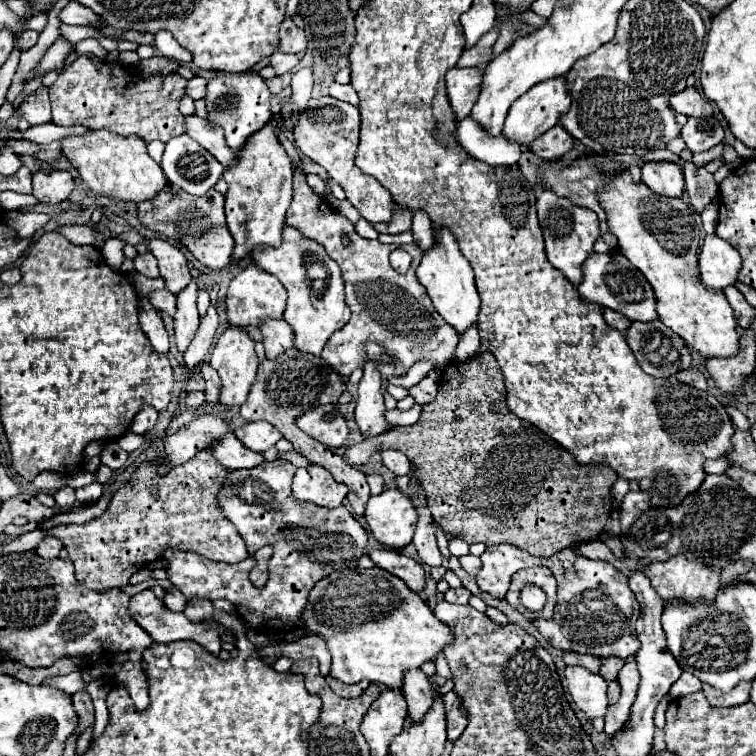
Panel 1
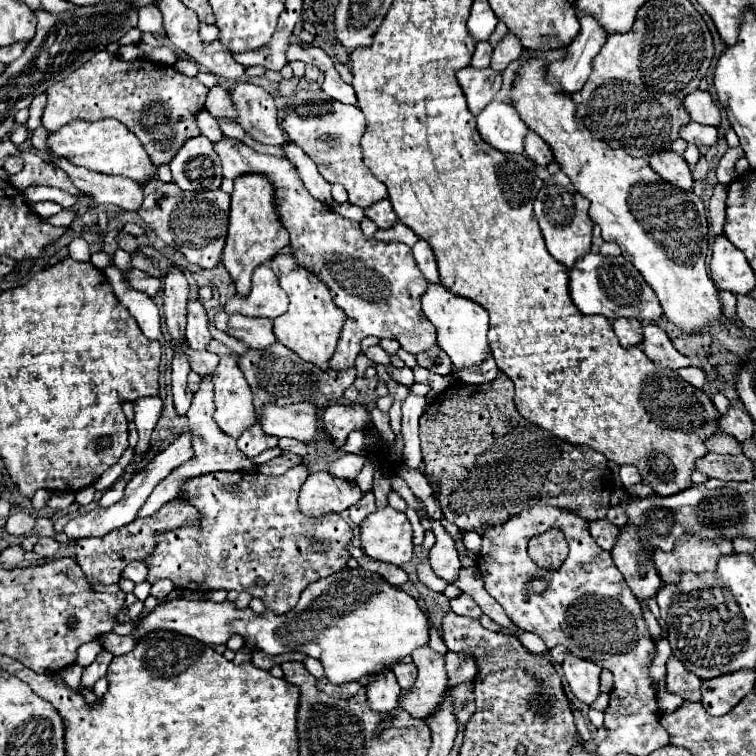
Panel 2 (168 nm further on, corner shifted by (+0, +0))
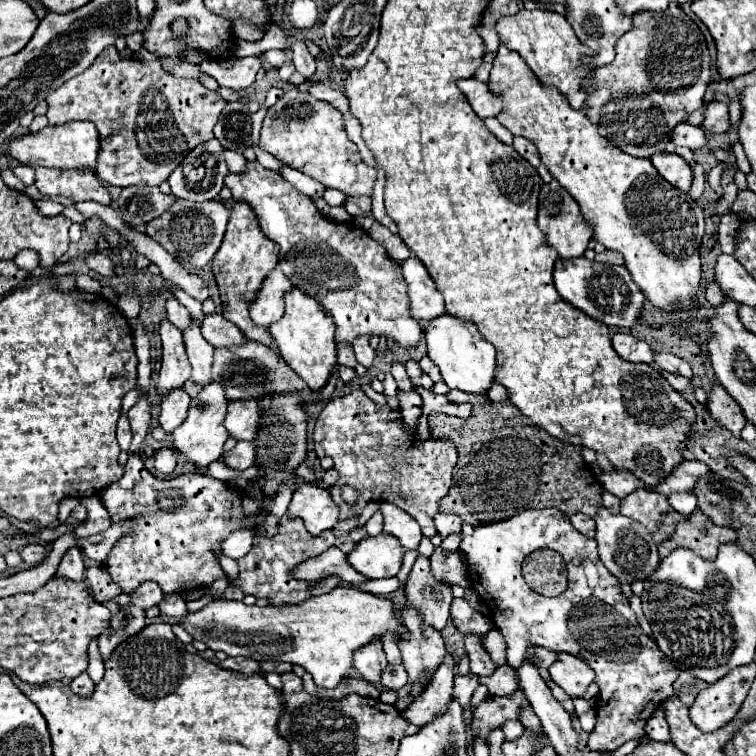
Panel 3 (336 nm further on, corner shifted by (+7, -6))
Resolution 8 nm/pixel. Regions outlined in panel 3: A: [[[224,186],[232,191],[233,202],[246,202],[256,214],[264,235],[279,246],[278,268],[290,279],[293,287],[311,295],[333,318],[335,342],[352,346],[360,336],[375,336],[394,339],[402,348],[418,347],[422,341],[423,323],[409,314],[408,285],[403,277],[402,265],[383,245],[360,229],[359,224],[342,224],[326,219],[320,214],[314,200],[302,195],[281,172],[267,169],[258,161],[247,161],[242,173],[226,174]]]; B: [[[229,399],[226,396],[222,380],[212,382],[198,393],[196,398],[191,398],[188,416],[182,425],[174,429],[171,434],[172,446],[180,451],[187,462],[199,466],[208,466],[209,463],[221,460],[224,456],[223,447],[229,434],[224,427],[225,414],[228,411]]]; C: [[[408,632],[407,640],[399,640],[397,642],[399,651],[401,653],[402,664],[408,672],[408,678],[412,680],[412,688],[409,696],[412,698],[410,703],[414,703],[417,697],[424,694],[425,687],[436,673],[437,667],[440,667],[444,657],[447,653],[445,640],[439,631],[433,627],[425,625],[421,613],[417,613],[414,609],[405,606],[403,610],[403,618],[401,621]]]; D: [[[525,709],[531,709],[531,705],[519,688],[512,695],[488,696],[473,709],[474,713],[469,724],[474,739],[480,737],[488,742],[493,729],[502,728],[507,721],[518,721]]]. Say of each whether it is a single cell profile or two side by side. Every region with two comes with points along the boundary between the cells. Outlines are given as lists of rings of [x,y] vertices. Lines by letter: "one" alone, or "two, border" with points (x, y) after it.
A: one
B: one
C: one
D: one

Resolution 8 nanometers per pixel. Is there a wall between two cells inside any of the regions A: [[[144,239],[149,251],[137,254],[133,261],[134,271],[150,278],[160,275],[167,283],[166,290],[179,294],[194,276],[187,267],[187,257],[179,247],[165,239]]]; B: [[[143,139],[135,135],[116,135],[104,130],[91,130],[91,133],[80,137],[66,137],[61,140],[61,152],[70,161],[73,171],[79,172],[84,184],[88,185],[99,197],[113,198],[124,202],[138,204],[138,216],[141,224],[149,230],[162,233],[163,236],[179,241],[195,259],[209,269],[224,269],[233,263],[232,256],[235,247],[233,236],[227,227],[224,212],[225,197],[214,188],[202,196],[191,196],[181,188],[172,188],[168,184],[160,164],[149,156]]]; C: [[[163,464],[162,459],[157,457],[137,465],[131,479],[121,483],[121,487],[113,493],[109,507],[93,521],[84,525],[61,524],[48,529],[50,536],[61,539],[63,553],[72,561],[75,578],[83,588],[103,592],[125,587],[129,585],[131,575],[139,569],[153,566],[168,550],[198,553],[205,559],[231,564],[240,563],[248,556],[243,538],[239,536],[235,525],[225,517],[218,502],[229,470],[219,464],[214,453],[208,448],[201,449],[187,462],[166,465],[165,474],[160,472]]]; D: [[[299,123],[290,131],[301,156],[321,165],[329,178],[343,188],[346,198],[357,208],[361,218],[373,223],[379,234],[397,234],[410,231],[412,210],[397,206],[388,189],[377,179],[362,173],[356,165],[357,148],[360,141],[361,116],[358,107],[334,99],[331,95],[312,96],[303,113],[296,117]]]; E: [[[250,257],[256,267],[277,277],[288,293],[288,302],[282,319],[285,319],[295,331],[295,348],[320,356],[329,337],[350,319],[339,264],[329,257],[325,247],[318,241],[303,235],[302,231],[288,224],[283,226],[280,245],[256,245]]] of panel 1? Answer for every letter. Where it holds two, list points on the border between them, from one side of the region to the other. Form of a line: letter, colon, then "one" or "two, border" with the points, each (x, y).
A: two, border (148, 252), (155, 258), (160, 274)
B: two, border (168, 184), (158, 193), (142, 200), (138, 204)
C: one
D: two, border (397, 206), (393, 216), (387, 222), (377, 221), (373, 223)
E: one

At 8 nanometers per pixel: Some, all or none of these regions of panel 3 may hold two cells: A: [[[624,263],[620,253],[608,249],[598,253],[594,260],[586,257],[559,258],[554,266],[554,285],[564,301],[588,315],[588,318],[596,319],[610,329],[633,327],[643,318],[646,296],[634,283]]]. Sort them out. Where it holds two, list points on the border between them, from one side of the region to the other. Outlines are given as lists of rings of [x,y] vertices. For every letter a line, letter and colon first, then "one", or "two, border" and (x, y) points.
A: two, border (594, 260), (608, 264), (623, 265)

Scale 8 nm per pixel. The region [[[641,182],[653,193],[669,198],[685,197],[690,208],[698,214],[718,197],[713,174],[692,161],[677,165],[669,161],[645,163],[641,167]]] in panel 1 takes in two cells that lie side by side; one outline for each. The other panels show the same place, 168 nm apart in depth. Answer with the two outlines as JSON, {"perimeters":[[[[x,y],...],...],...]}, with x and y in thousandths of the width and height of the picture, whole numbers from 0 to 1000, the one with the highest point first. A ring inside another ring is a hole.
{"perimeters":[[[[915,213],[902,216],[906,242],[906,265],[913,275],[923,283],[950,261],[950,246],[943,230],[937,229],[931,221],[923,221]]],[[[868,213],[849,218],[848,228],[848,241],[864,255],[885,262],[906,261],[902,220],[885,213]]]]}

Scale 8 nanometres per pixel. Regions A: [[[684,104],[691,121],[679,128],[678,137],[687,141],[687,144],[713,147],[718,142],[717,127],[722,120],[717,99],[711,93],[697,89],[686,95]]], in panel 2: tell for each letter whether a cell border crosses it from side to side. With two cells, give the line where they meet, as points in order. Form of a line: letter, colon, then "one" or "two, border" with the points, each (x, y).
A: two, border (691, 120), (699, 121), (702, 124), (711, 124), (716, 128)

